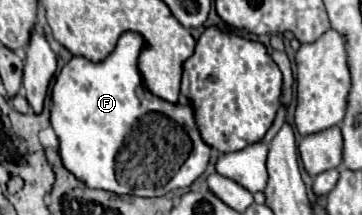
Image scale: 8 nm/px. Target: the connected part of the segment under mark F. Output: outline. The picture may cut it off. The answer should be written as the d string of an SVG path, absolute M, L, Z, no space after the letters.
M136 32L120 36L116 50L102 62L94 64L82 56L74 56L56 76L52 86L50 122L60 140L58 152L64 168L74 174L88 188L108 190L114 194L132 196L164 196L176 188L188 188L204 170L210 160L210 148L202 144L194 124L190 104L170 104L148 92L138 72L138 52L144 40Z

